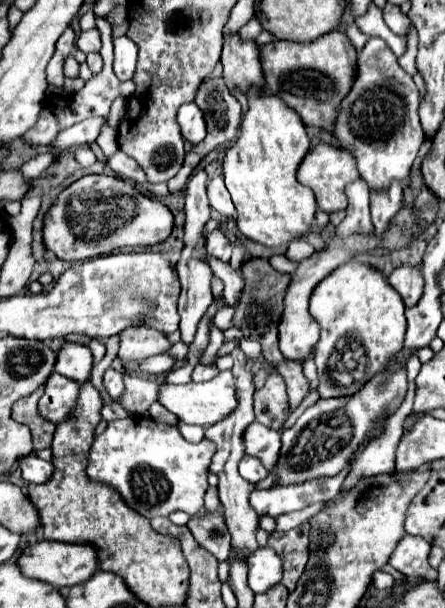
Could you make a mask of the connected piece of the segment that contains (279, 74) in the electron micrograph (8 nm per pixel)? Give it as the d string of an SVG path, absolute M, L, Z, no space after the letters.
M343 31L327 33L311 43L273 41L261 47L267 89L295 109L305 125L319 127L329 133L335 127L339 101L343 101L343 97L351 91L351 81L355 81L355 61L357 51Z

